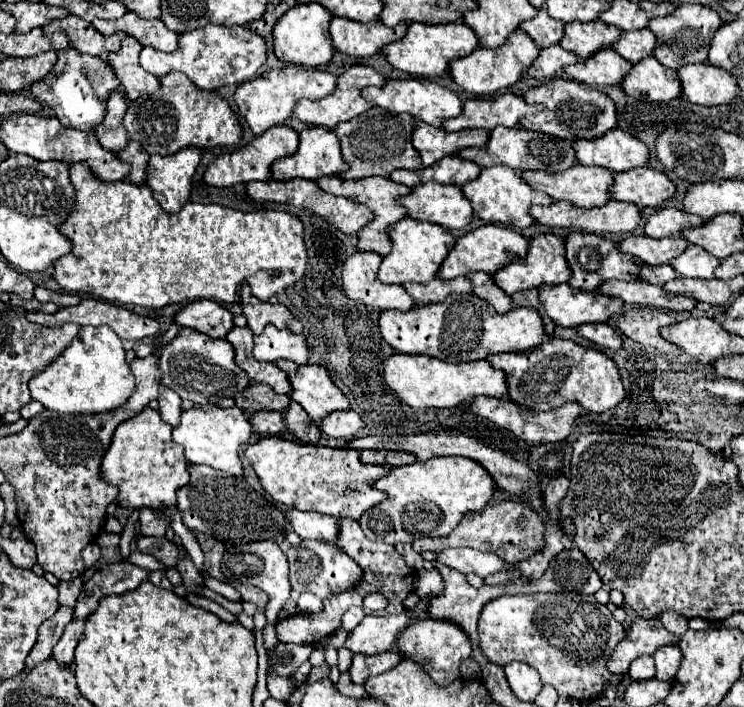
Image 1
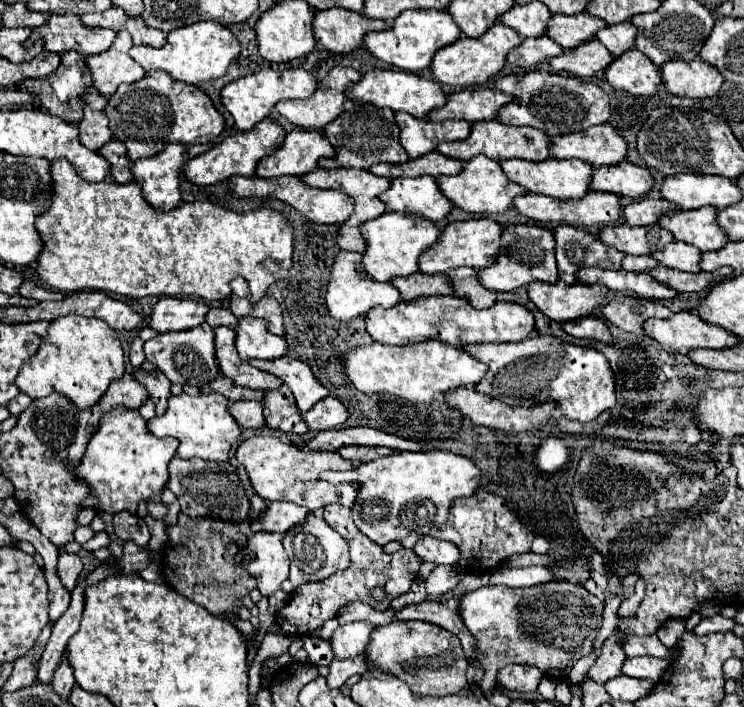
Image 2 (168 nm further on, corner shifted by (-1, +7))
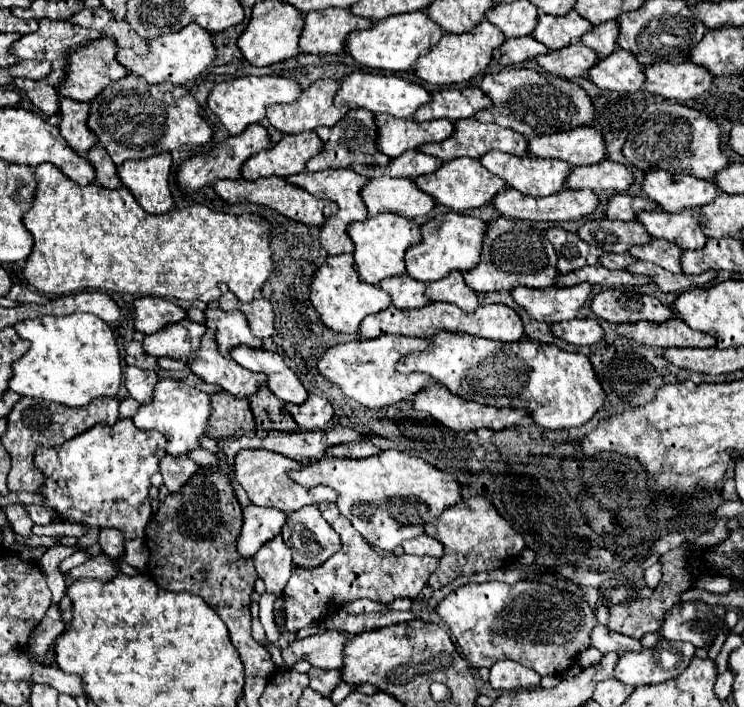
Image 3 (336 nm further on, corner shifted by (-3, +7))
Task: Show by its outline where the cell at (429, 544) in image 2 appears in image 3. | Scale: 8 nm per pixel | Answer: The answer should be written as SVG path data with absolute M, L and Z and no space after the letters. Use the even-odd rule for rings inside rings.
M422 534L418 538L412 538L412 540L406 540L402 544L402 548L404 548L404 554L442 558L442 544L438 544L434 538L426 536L426 534Z

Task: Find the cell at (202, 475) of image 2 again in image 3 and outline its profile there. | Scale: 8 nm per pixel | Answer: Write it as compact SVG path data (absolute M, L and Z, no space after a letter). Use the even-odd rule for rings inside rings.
M166 454L160 460L160 474L164 478L164 486L174 494L180 486L184 486L184 482L188 482L188 478L198 472L198 464L192 462L188 456L170 456Z

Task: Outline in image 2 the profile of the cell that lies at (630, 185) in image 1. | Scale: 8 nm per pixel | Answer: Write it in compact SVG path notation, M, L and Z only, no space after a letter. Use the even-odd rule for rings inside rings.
M628 160L612 166L596 168L592 178L592 190L602 190L626 198L642 198L654 186L654 178L646 168L640 168Z

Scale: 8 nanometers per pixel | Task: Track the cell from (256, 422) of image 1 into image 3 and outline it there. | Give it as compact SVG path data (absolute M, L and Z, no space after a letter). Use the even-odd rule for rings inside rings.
M216 392L210 396L212 416L208 420L206 436L208 438L226 438L234 434L254 432L254 416L246 398L230 398L226 392Z

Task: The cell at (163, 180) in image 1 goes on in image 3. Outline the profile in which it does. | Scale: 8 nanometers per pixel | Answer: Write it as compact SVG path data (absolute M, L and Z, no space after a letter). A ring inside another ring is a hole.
M158 154L146 160L126 160L118 166L118 178L148 214L162 214L174 204L168 188L170 166L170 154Z

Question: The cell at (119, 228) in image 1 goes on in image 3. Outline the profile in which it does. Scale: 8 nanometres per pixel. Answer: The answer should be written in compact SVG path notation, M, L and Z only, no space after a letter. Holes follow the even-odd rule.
M40 164L34 170L36 192L32 208L22 218L26 230L34 236L32 254L26 258L22 268L28 284L36 286L42 294L64 296L86 288L114 290L138 296L162 296L176 300L200 300L212 302L220 298L218 284L228 284L230 292L240 302L254 300L254 294L262 288L266 278L272 274L270 258L270 226L254 214L230 216L214 212L204 204L188 208L174 208L166 214L146 214L136 198L122 186L116 190L102 190L98 184L78 186L70 182L52 164Z

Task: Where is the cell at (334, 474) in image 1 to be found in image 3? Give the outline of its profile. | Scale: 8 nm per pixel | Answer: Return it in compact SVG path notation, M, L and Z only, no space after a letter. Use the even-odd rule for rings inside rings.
M242 450L236 454L234 458L234 468L236 468L236 480L238 484L246 490L250 502L254 506L272 506L282 510L284 514L290 514L306 504L320 504L324 500L334 502L334 498L338 494L334 494L334 490L330 490L328 486L316 486L316 488L304 488L296 482L292 482L288 478L288 470L290 468L300 468L302 464L286 458L282 454L274 454L268 450Z

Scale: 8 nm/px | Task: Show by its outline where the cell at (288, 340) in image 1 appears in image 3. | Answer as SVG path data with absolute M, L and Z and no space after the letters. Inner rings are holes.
M206 308L204 318L206 328L210 328L216 334L218 350L224 356L230 356L230 350L240 344L262 346L262 340L250 334L250 328L246 326L246 316L240 310L224 312L220 308Z

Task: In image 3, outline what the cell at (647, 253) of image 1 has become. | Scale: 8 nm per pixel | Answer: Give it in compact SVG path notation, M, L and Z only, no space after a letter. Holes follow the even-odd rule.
M588 220L576 232L590 246L598 246L604 252L628 252L630 246L650 242L640 222L614 222L614 220Z

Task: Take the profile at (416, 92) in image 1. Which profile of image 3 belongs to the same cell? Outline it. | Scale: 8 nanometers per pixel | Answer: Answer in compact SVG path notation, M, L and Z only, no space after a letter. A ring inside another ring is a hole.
M372 72L348 74L342 80L340 90L336 92L336 98L334 98L334 104L344 104L350 110L366 108L372 114L390 114L396 118L412 118L412 114L426 102L430 102L430 92L426 92L420 84L402 80L394 74L372 74Z

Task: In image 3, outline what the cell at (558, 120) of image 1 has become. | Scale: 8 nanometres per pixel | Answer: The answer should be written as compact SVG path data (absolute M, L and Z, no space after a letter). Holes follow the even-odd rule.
M508 68L496 74L486 74L480 84L480 90L492 100L492 106L482 110L482 116L474 114L474 118L478 122L494 122L502 128L520 132L528 140L534 136L586 126L594 116L594 104L578 84L560 76L540 74L536 70Z

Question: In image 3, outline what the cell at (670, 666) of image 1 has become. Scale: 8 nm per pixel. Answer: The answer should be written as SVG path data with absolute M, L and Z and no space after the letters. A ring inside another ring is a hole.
M596 624L592 628L588 648L596 648L602 654L608 654L608 652L638 652L638 650L642 650L638 640L626 638L622 634L614 634L612 630L606 630L606 626L602 626L602 624Z

